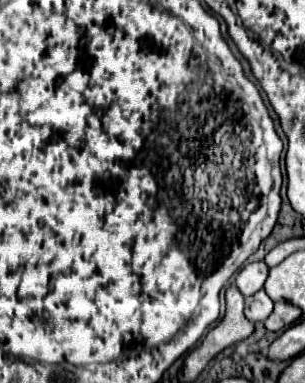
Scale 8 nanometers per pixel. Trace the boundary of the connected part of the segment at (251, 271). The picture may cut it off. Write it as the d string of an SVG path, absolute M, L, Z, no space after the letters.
M259 261L259 263L249 263L249 265L245 265L245 267L239 271L235 283L237 283L239 291L241 291L245 297L249 297L249 295L257 293L259 289L263 289L263 283L265 283L265 279L267 279L267 273L269 273L269 267L267 267L263 261Z

